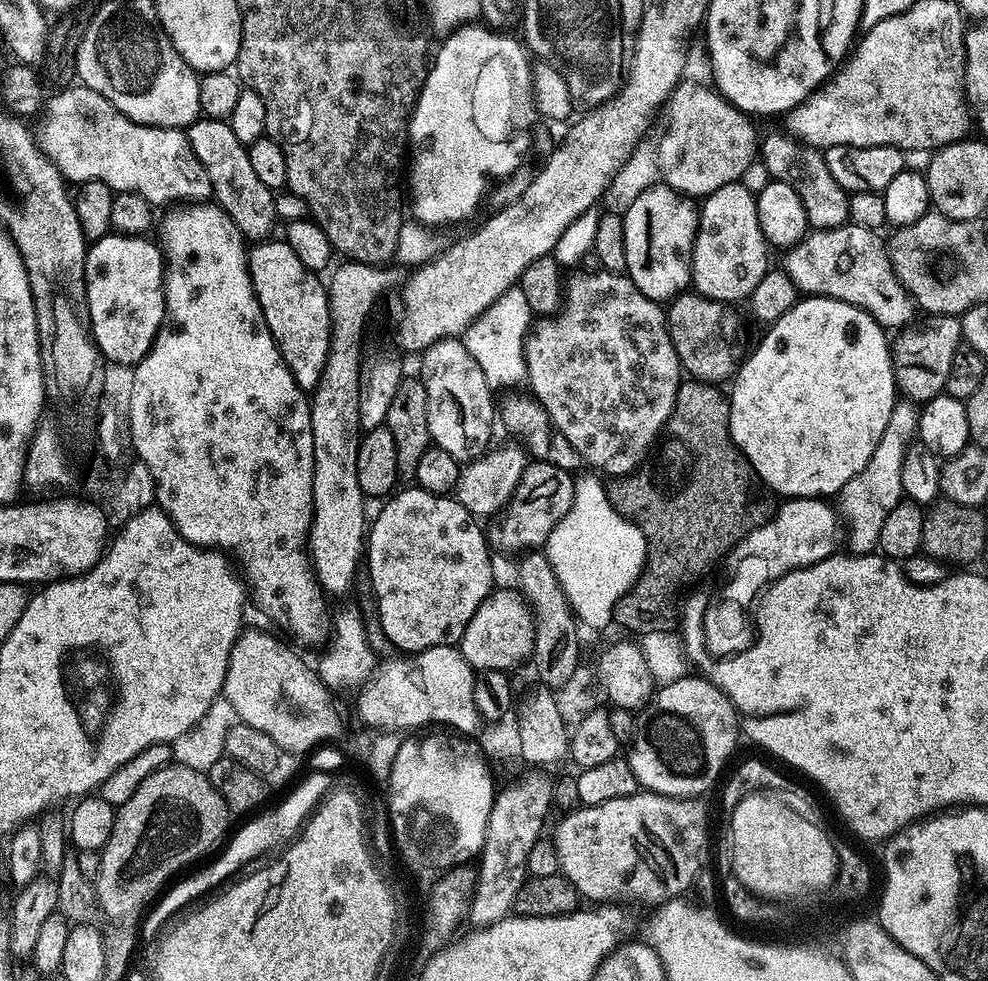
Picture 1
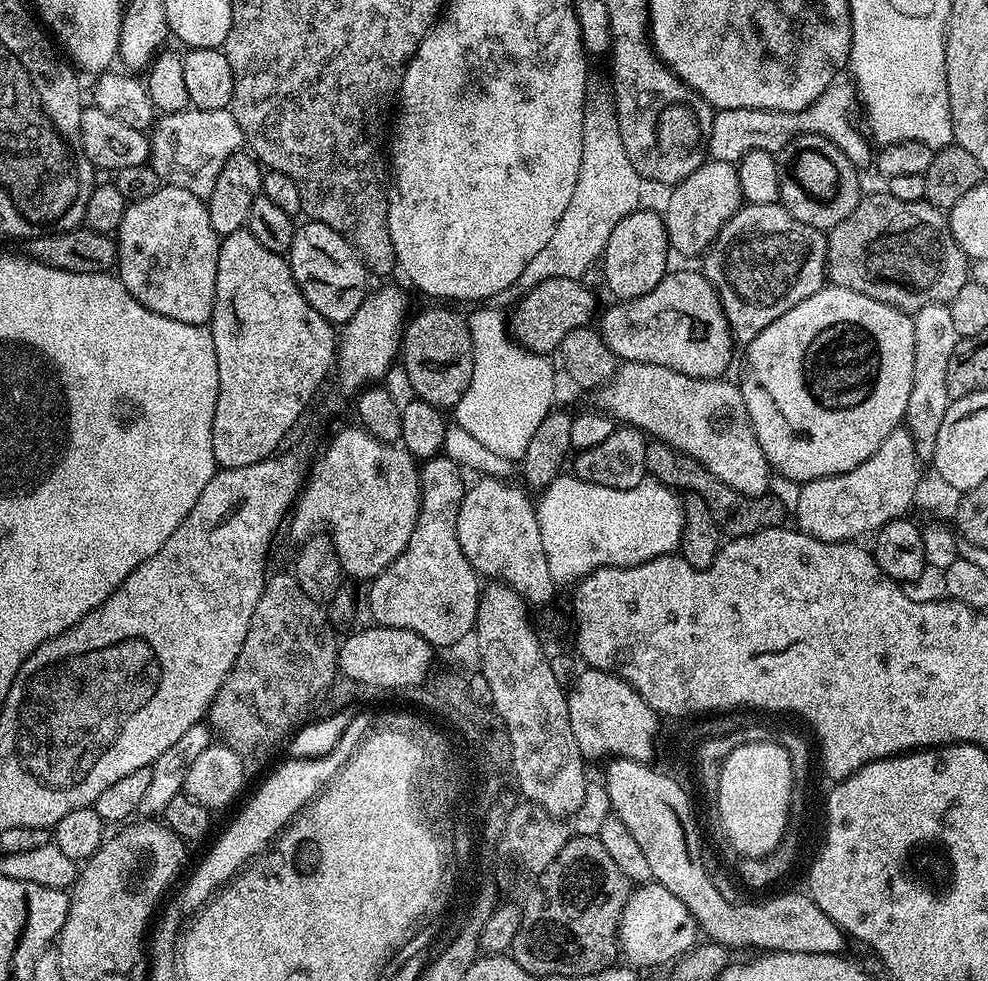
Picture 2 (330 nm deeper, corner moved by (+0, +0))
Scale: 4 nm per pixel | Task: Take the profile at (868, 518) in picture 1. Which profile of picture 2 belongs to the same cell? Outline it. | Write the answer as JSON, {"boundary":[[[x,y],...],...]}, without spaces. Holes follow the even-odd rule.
{"boundary":[[[948,304],[922,306],[912,316],[912,325],[914,378],[910,386],[910,402],[906,406],[903,423],[914,438],[917,457],[930,458],[938,442],[938,426],[942,426],[942,418],[946,418],[946,410],[950,403],[946,390],[946,362],[950,362],[950,354],[954,354],[958,337],[954,330],[954,322],[950,318]]]}

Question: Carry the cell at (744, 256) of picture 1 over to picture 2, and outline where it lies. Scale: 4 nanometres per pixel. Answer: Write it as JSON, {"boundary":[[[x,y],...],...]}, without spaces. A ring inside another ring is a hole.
{"boundary":[[[708,158],[694,174],[675,185],[669,194],[669,205],[662,213],[671,251],[680,256],[696,256],[708,251],[714,238],[728,219],[745,203],[738,182],[737,165]]]}

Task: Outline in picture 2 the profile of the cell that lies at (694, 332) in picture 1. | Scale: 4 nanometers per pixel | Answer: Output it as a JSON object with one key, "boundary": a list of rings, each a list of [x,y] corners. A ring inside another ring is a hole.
{"boundary":[[[550,278],[525,291],[516,300],[510,312],[510,335],[521,348],[527,348],[530,352],[555,353],[570,330],[587,328],[593,323],[596,296],[597,293],[580,283],[579,279]]]}

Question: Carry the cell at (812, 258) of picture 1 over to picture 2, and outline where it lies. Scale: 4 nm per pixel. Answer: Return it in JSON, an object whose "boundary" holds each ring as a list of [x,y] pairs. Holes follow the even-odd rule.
{"boundary":[[[745,203],[730,219],[726,226],[714,238],[708,251],[703,253],[702,271],[704,277],[714,286],[714,290],[726,314],[726,322],[730,326],[733,337],[741,340],[741,345],[748,345],[759,332],[766,330],[774,318],[782,318],[786,310],[798,306],[810,294],[819,288],[825,287],[826,273],[826,246],[827,235],[814,226],[806,226],[806,222],[798,222],[794,214],[790,214],[784,205],[775,204],[750,204]]]}

